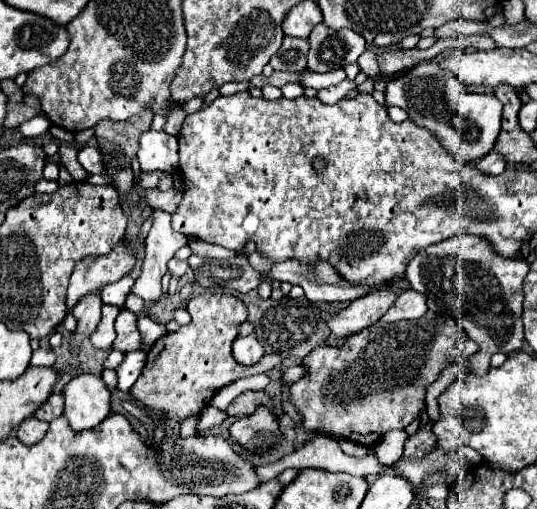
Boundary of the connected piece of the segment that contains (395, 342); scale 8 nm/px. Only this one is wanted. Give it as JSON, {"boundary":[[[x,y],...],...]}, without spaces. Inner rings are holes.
{"boundary":[[[428,310],[420,320],[414,320],[414,322],[412,322],[412,320],[400,320],[400,322],[394,322],[394,324],[376,322],[376,324],[372,324],[370,328],[364,328],[360,334],[350,336],[348,342],[346,342],[344,346],[340,346],[340,348],[336,348],[336,346],[318,346],[318,348],[314,348],[314,350],[304,358],[304,364],[302,364],[304,368],[308,368],[308,376],[304,376],[304,378],[298,380],[296,384],[292,384],[292,388],[290,388],[290,400],[292,400],[292,402],[296,404],[296,408],[300,410],[302,418],[304,418],[304,428],[306,428],[308,432],[314,432],[314,430],[324,428],[324,430],[328,430],[328,432],[332,432],[332,434],[342,436],[342,438],[356,438],[356,440],[360,440],[360,438],[364,438],[364,436],[368,436],[368,434],[384,436],[384,434],[390,432],[390,430],[402,430],[402,428],[406,428],[416,416],[422,414],[426,388],[428,388],[432,382],[438,380],[440,372],[442,372],[448,364],[462,362],[462,360],[466,360],[468,356],[472,356],[472,354],[476,354],[476,352],[478,352],[478,344],[472,342],[472,340],[468,338],[468,334],[462,330],[462,326],[456,324],[456,320],[450,318],[450,316],[444,318],[444,316],[440,316],[440,314]]]}

